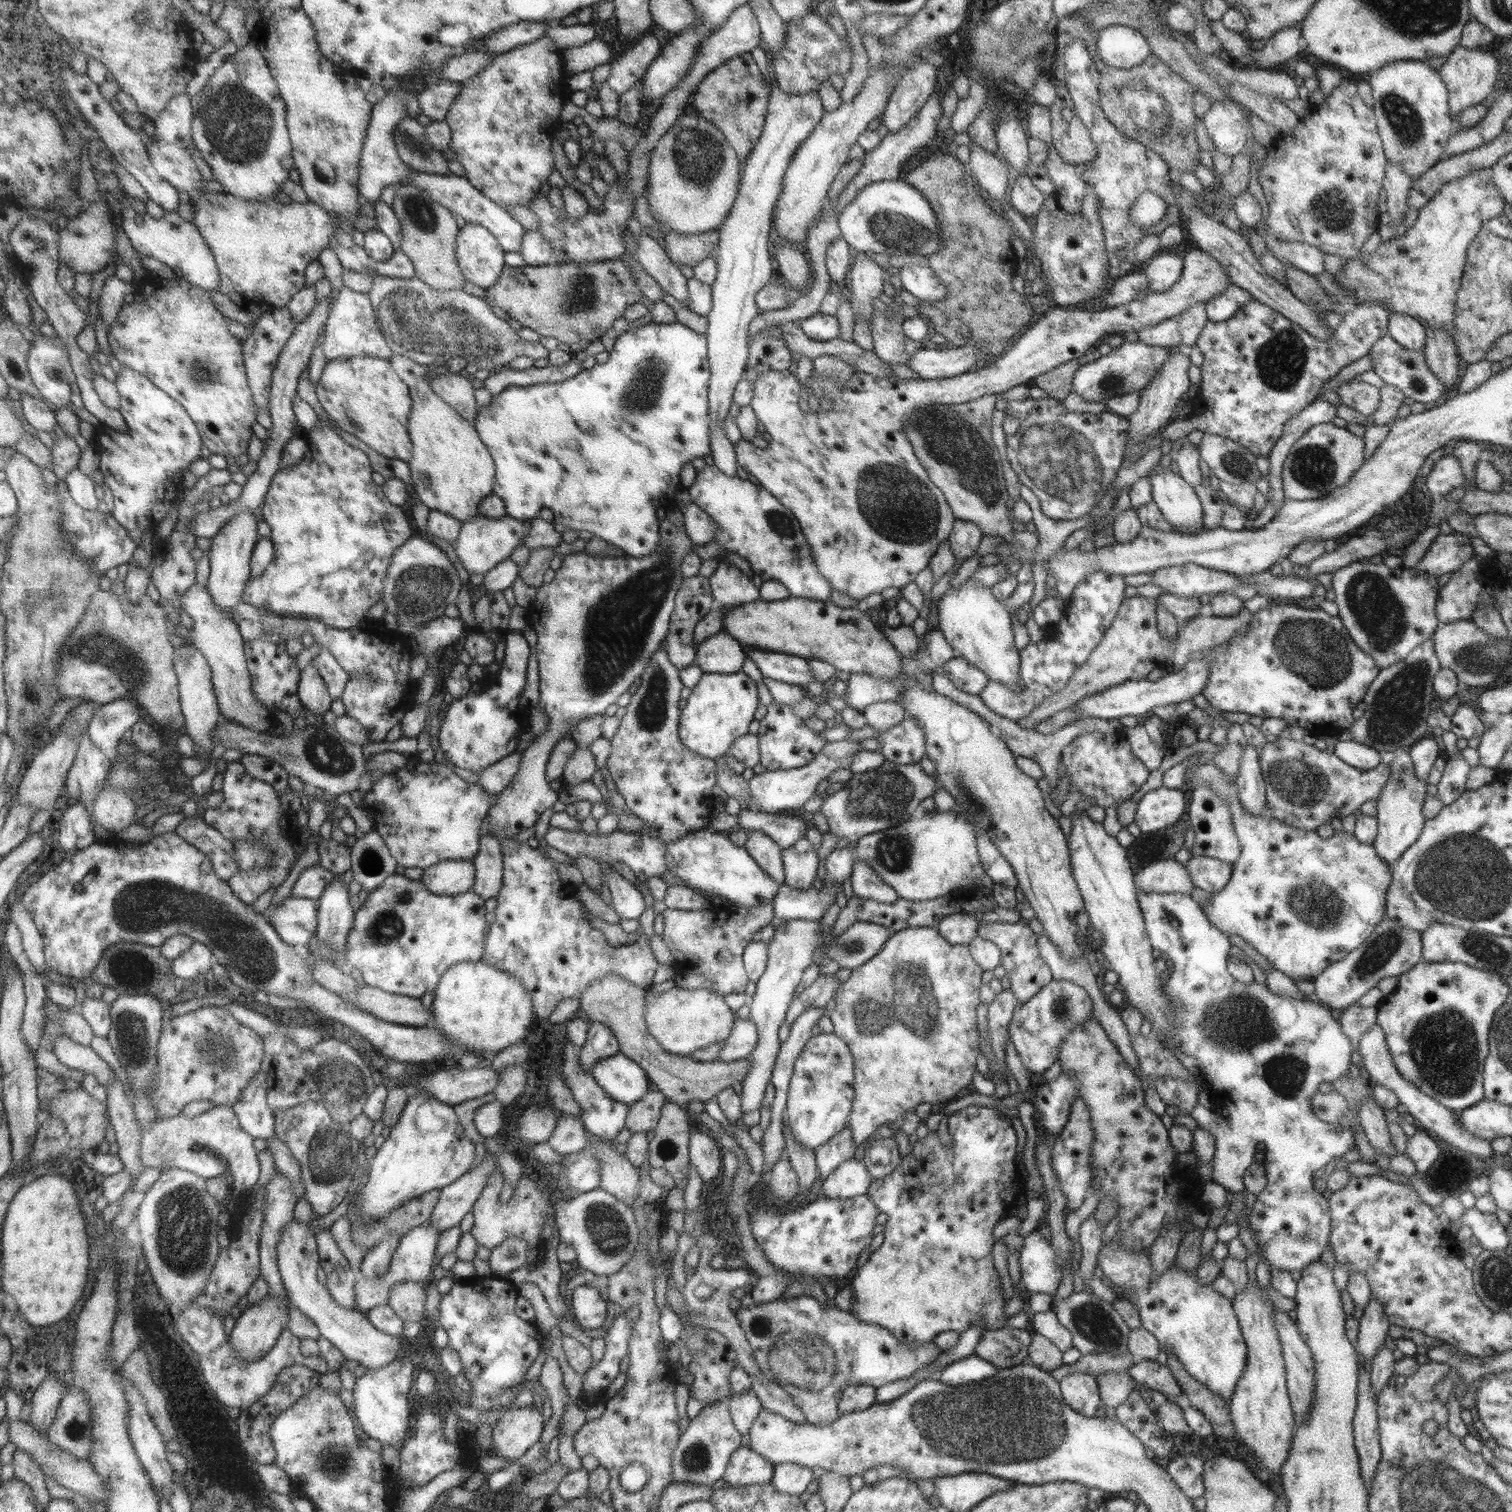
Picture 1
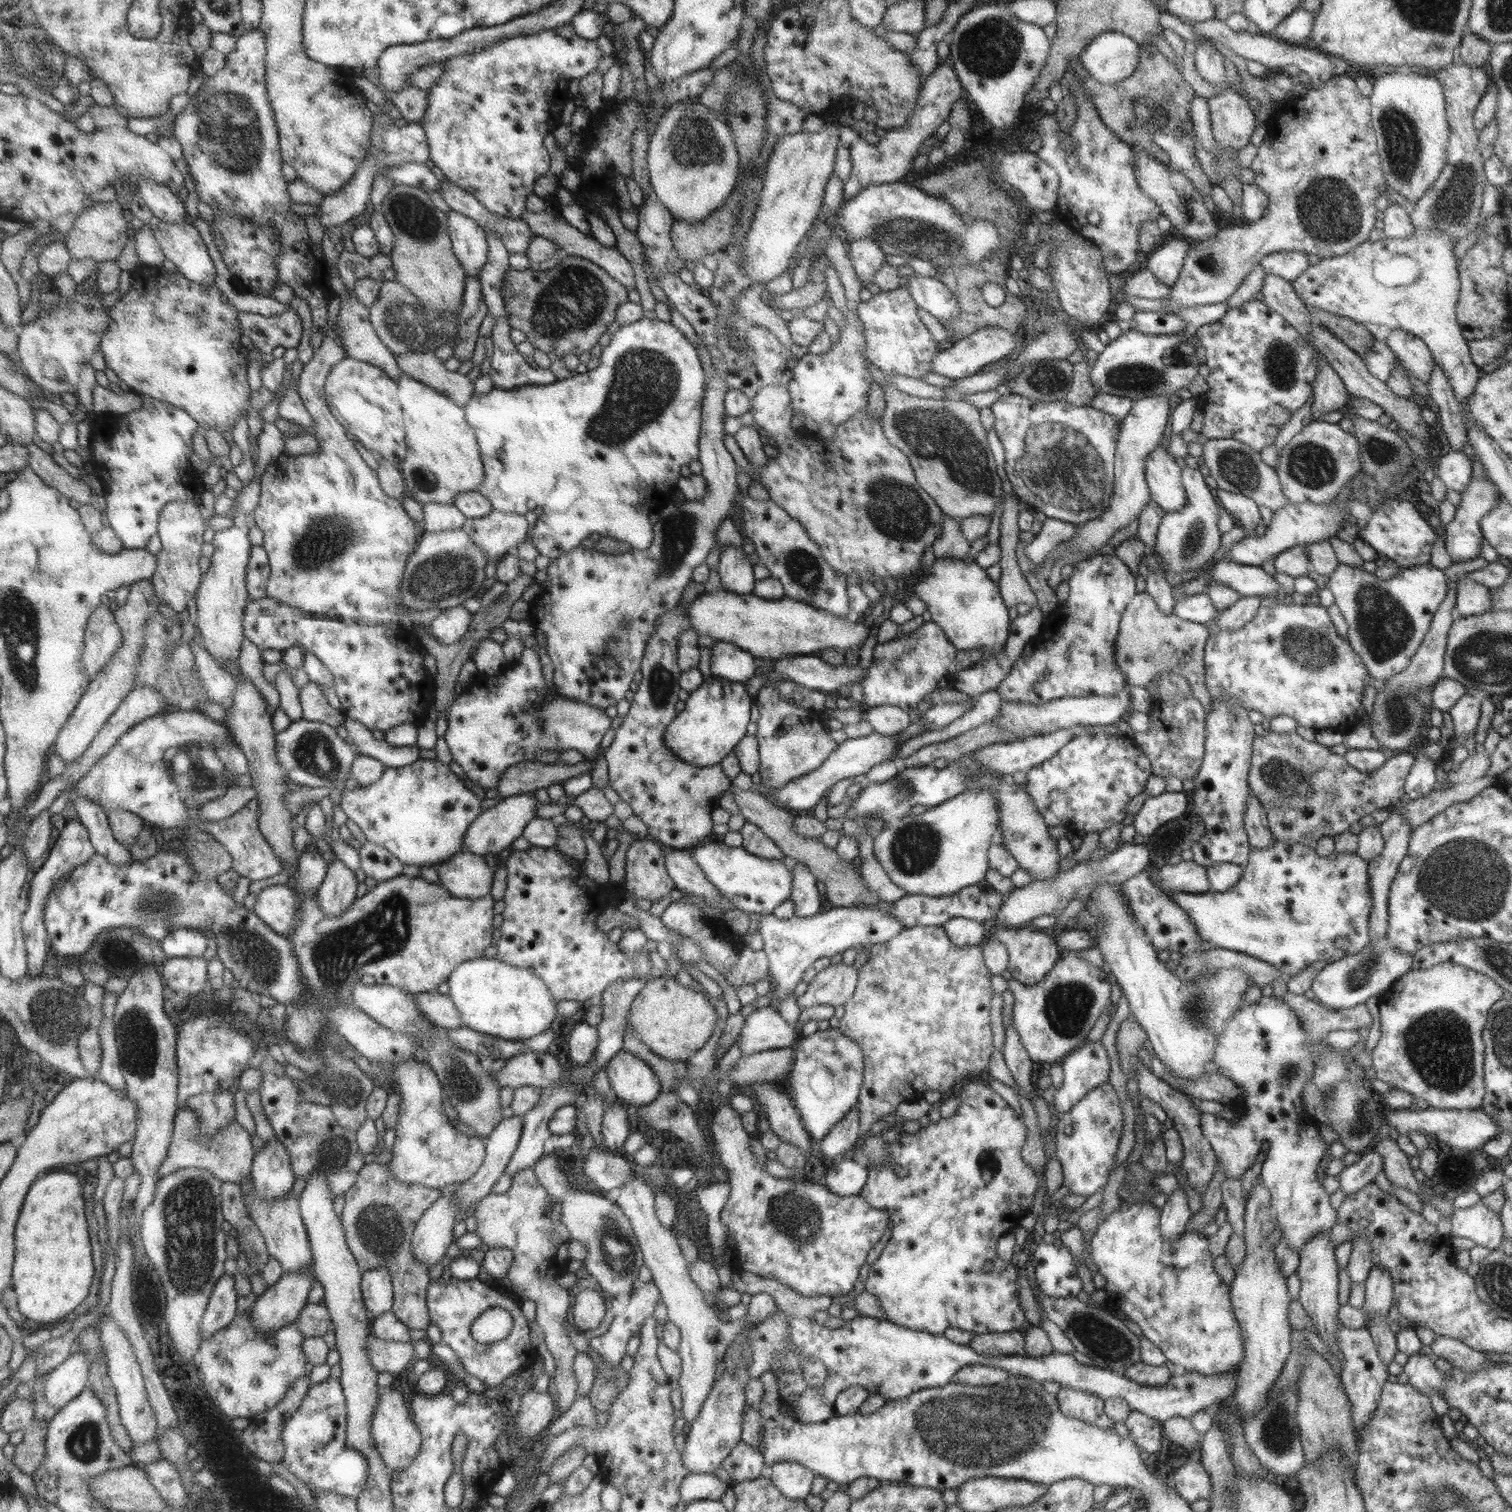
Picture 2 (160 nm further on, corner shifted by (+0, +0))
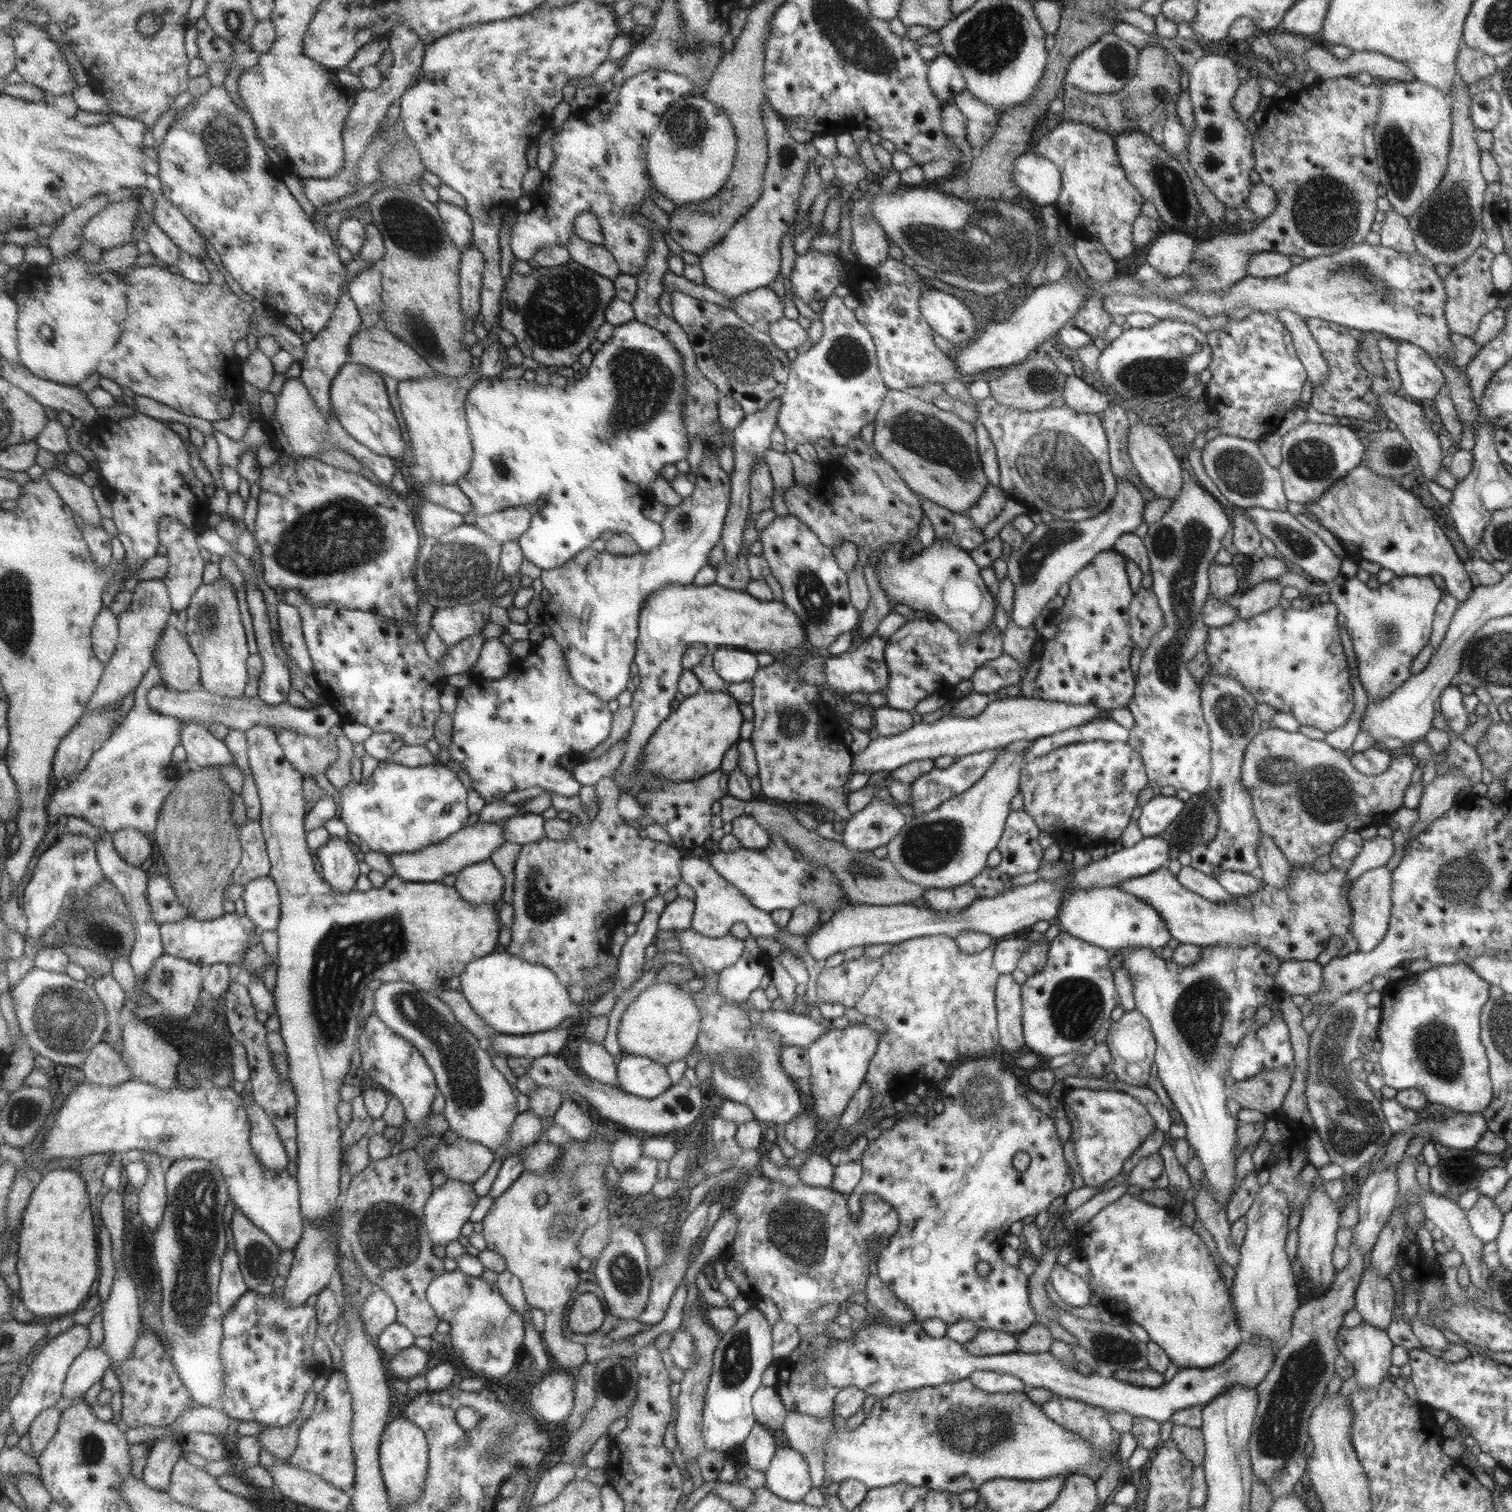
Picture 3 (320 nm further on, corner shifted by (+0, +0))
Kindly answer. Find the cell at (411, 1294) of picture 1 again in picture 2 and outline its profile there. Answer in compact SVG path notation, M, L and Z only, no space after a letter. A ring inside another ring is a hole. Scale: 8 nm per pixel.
M375 1160L365 1163L358 1172L353 1186L343 1193L344 1205L341 1212L341 1224L344 1228L344 1235L348 1249L351 1251L359 1271L377 1269L385 1266L391 1277L393 1303L390 1312L408 1330L427 1329L429 1314L426 1308L426 1292L429 1280L429 1269L423 1266L412 1253L411 1237L416 1222L420 1216L433 1204L433 1201L443 1194L441 1190L435 1190L428 1186L407 1185L390 1175L388 1164L380 1164Z

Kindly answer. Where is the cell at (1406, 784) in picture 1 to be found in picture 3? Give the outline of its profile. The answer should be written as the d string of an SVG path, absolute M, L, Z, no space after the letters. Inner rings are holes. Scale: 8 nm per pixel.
M1379 866L1361 874L1350 884L1346 892L1351 913L1349 931L1357 941L1357 948L1361 952L1372 951L1385 937L1391 916L1390 882L1391 873L1387 871L1387 867Z

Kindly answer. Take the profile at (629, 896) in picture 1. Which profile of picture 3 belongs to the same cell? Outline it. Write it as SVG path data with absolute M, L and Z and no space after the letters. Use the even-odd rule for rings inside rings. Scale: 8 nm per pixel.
M691 928L675 932L673 939L679 942L681 954L687 952L714 973L731 966L741 956L744 943L729 934L721 938L707 938L691 931Z

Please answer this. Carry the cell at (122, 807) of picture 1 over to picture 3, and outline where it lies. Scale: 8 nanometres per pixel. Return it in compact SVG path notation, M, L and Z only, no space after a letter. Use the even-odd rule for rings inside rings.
M122 829L113 833L114 849L119 857L131 867L140 868L141 862L151 854L151 844L137 829Z

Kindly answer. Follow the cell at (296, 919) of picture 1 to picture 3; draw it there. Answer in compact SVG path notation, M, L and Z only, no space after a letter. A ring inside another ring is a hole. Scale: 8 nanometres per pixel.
M255 878L242 885L241 896L245 916L258 931L275 930L279 920L279 895L271 878Z

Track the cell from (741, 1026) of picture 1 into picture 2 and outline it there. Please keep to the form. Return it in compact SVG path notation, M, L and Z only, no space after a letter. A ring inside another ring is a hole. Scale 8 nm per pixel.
M761 1007L744 1018L744 1026L739 1034L741 1054L751 1055L762 1050L793 1048L800 1034L775 1009Z

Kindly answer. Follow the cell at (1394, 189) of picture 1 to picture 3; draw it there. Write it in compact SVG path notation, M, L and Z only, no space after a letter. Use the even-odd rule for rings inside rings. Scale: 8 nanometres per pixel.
M1393 211L1385 213L1379 232L1379 244L1403 254L1414 254L1416 248L1407 218Z

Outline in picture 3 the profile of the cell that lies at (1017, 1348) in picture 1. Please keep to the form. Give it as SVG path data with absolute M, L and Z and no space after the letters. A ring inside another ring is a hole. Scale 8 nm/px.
M979 1330L963 1346L969 1354L975 1356L1006 1354L1017 1350L1017 1335L999 1331Z

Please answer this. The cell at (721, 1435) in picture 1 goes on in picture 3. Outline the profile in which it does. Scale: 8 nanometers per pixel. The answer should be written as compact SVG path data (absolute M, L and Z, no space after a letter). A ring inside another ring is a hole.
M750 1309L737 1317L735 1325L720 1336L713 1352L712 1365L702 1407L702 1437L704 1452L728 1452L733 1445L741 1445L756 1424L750 1404L751 1397L761 1382L761 1374L772 1364L771 1326L757 1309Z

